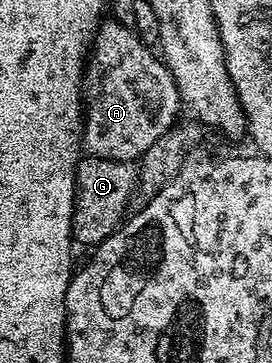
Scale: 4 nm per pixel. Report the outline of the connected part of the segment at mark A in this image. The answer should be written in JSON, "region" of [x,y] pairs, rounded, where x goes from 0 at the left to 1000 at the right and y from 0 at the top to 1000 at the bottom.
{"region":[[[371,61],[309,187],[301,405],[364,438],[511,441],[651,336],[662,248],[599,160],[540,129],[482,74]]]}

